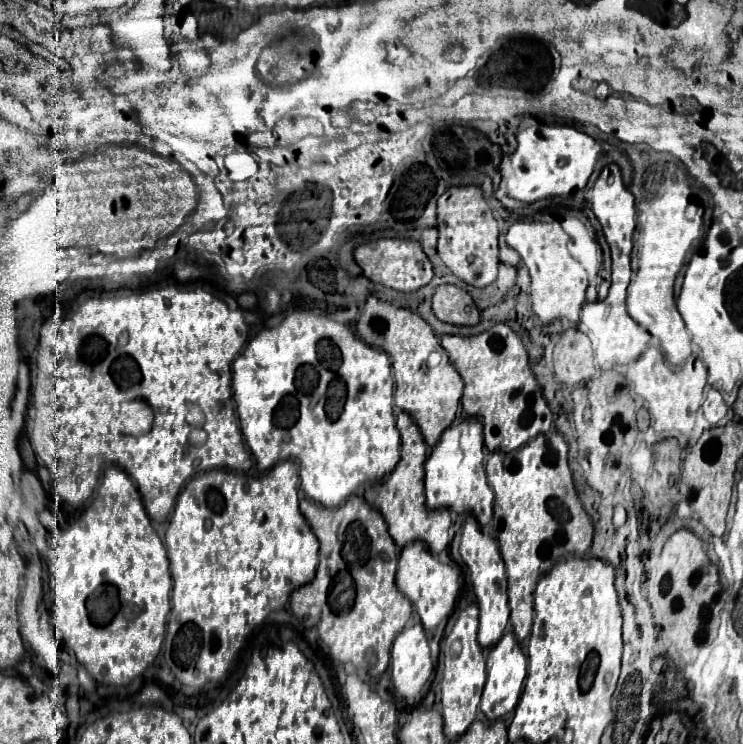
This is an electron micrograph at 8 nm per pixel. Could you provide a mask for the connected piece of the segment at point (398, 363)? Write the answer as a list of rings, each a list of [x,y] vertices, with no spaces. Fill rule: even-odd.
[[[368,297],[356,329],[362,341],[390,355],[396,381],[394,403],[400,411],[408,411],[408,415],[420,427],[426,443],[434,447],[444,427],[450,427],[456,421],[462,397],[462,379],[450,363],[448,353],[442,349],[440,339],[420,315],[412,313],[410,309],[398,309],[376,297]]]

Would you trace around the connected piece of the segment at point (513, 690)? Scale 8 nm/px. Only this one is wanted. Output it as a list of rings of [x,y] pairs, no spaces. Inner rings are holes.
[[[506,633],[490,651],[488,651],[488,661],[486,661],[486,685],[482,693],[482,703],[480,711],[484,713],[486,719],[496,721],[510,713],[522,695],[524,689],[524,679],[526,679],[526,657],[512,633]]]

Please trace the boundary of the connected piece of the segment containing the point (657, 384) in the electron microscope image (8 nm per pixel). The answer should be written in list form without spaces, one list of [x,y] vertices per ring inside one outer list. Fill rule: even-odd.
[[[648,349],[636,363],[626,367],[626,383],[650,411],[650,427],[656,435],[670,431],[684,435],[692,433],[696,425],[696,413],[702,407],[702,393],[706,385],[706,369],[698,357],[690,359],[682,371],[672,371],[664,365],[664,357],[658,349]]]

